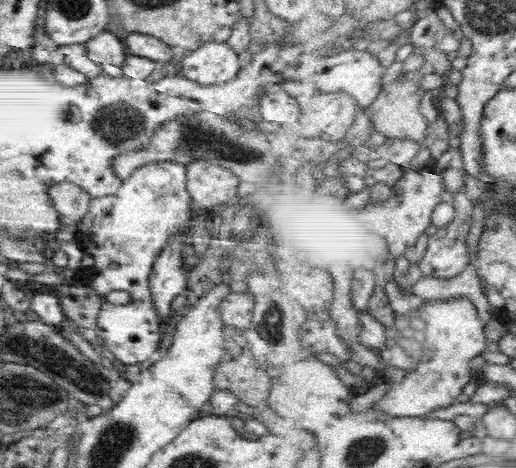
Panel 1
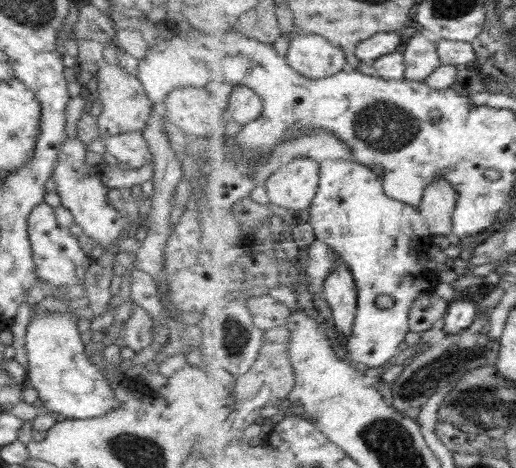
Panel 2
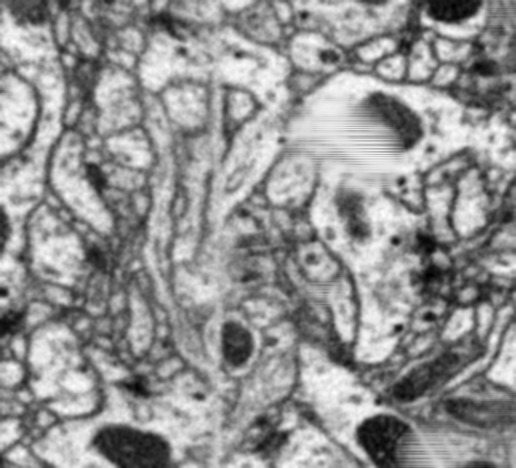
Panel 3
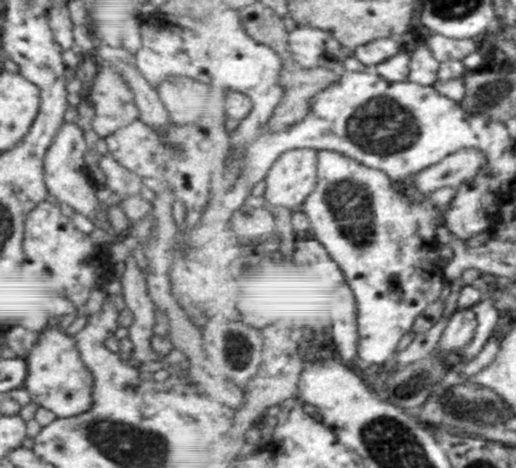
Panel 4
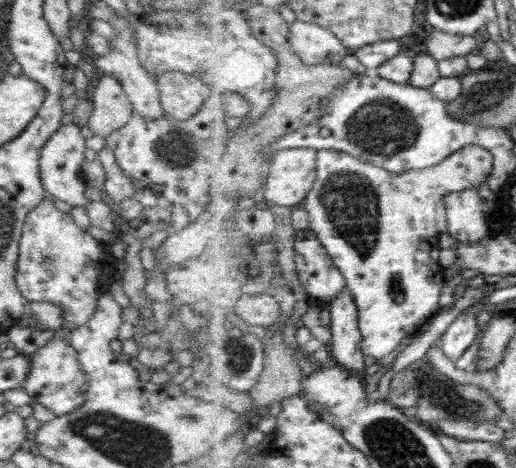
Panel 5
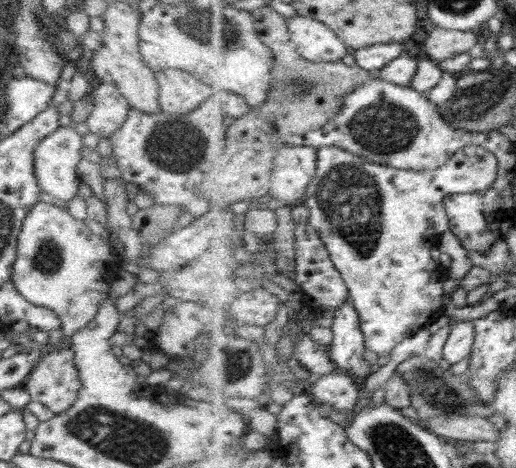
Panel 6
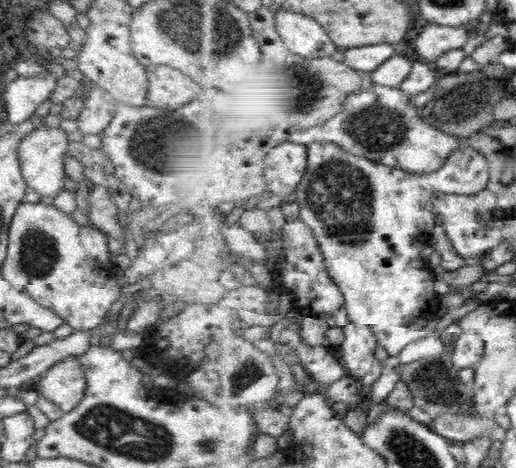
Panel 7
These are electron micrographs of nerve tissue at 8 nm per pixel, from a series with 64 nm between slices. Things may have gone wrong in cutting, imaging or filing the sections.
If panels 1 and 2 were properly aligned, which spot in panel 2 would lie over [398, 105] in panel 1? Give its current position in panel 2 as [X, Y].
[127, 102]

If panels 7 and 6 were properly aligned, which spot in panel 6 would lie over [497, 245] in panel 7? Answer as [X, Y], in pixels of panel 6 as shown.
[506, 246]

